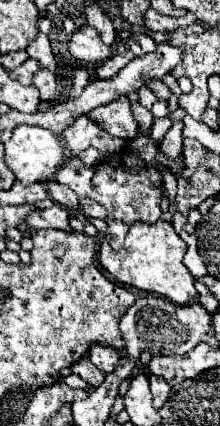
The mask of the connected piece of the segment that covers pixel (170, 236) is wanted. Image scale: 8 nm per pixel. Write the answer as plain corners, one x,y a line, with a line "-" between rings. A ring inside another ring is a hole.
158,220
154,224
136,222
126,236
126,244
122,252
112,250
106,240
102,240
98,246
100,266
108,270
118,282
144,290
144,292
166,296
168,300
180,306
192,302
198,294
194,288
194,282
196,282
194,276
182,264
184,254
186,254
186,242
176,234
172,224
166,220

